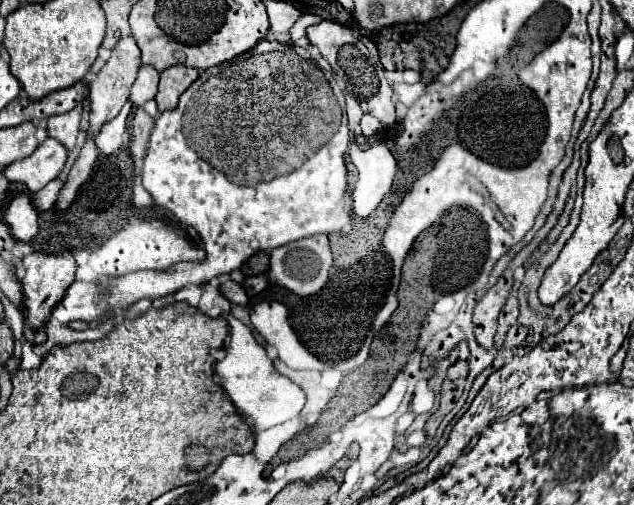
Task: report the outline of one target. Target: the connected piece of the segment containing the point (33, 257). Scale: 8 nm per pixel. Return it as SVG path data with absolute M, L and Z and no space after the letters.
M31 253L23 259L25 265L25 277L23 277L23 293L25 293L25 329L33 333L33 345L45 343L45 323L51 317L51 311L57 307L57 303L63 299L67 287L75 281L75 259L71 253L59 253L59 255L43 255L43 253Z

